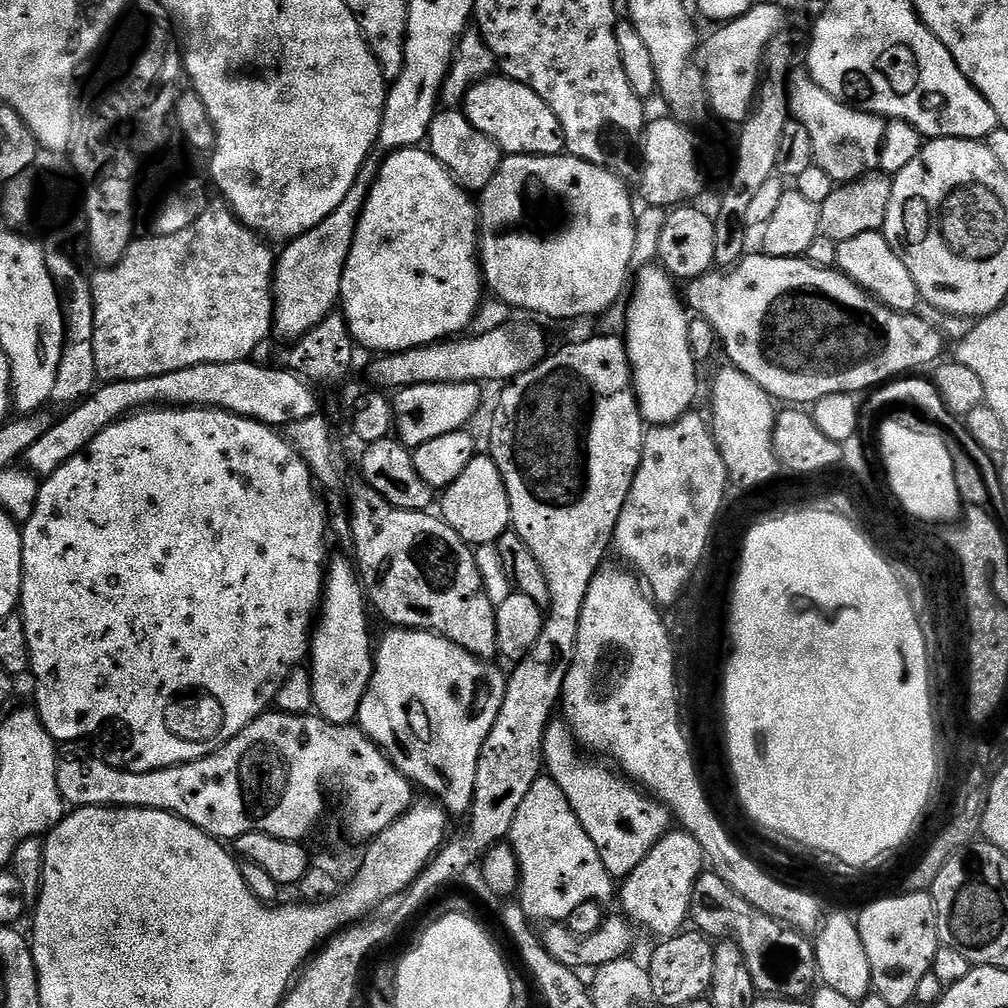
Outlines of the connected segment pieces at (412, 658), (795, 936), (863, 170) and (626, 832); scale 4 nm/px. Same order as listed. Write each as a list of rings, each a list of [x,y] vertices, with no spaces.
[[[398,627],[388,631],[392,632],[378,640],[374,652],[372,677],[360,703],[358,727],[386,753],[389,762],[403,776],[407,776],[413,785],[420,787],[421,784],[428,791],[425,793],[435,798],[449,817],[467,817],[472,811],[478,758],[502,706],[505,673],[500,673],[495,663],[471,656],[462,650],[462,646],[435,632]]]
[[[705,870],[700,873],[698,882],[694,882],[690,920],[695,931],[709,938],[736,941],[746,960],[746,970],[750,970],[750,978],[754,978],[757,993],[778,1000],[803,1001],[813,991],[811,980],[815,981],[818,976],[813,941],[805,933],[753,910],[750,902],[730,890],[716,872]]]
[[[804,74],[791,77],[788,111],[791,119],[806,126],[806,134],[810,134],[812,162],[826,170],[837,185],[851,185],[853,180],[863,180],[879,169],[885,121],[876,113],[862,112],[847,102],[835,100]]]
[[[553,719],[544,735],[544,768],[547,775],[551,776],[552,781],[559,786],[562,794],[566,794],[566,802],[570,802],[578,822],[582,822],[586,834],[590,834],[590,842],[594,842],[598,855],[602,857],[602,866],[606,866],[606,870],[614,878],[629,876],[642,862],[642,858],[646,858],[646,854],[650,854],[650,850],[654,850],[657,842],[670,831],[674,824],[674,817],[660,801],[652,799],[647,792],[625,778],[619,771],[611,772],[604,765],[607,763],[589,758],[587,755],[579,756],[579,754],[584,755],[578,751],[576,737],[573,736],[567,724],[563,719]]]

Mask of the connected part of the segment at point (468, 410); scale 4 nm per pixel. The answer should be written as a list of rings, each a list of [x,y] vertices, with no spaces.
[[[479,383],[422,384],[401,388],[391,397],[394,432],[401,444],[410,450],[430,442],[430,438],[442,438],[442,434],[463,432],[475,416],[482,402],[483,388]]]

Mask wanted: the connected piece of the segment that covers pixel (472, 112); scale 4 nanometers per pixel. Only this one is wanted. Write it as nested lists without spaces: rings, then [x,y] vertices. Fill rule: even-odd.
[[[493,74],[487,80],[480,80],[464,95],[462,111],[466,119],[482,134],[486,134],[500,148],[501,153],[513,156],[559,156],[565,151],[564,131],[550,106],[534,94],[525,84],[510,80],[503,74]]]

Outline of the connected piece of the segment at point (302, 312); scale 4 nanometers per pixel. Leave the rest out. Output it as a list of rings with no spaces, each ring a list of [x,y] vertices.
[[[366,157],[354,186],[350,186],[350,194],[342,198],[338,210],[334,210],[330,218],[318,222],[314,230],[294,237],[283,245],[284,253],[279,253],[274,277],[274,332],[277,337],[280,335],[287,342],[295,342],[314,326],[318,326],[322,318],[331,315],[335,309],[332,307],[337,307],[344,267],[356,237],[356,224],[360,220],[360,202],[371,190],[368,180],[375,182],[372,172],[380,172],[376,169],[376,160]]]

